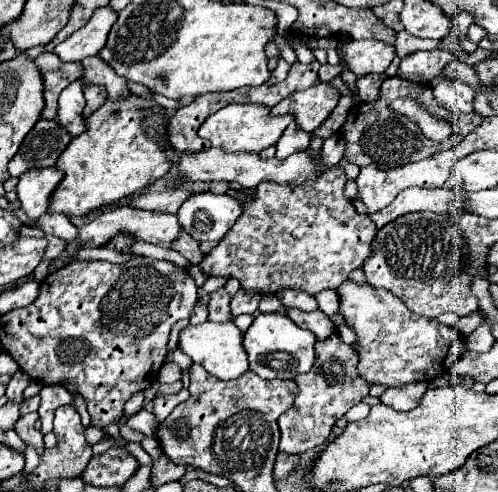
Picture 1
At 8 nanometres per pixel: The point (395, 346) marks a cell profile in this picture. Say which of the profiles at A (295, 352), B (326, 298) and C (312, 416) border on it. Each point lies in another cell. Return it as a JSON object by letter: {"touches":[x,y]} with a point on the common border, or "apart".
{"A":"apart","B":{"touches":[339,300]},"C":{"touches":[356,371]}}

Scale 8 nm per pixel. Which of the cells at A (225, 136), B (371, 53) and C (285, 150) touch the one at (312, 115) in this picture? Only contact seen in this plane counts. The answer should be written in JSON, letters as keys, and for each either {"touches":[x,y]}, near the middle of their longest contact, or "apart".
{"A":{"touches":[281,115]},"B":"apart","C":{"touches":[301,126]}}

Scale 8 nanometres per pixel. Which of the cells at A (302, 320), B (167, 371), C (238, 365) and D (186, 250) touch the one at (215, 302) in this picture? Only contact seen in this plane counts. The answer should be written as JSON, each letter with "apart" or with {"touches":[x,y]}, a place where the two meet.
{"A":"apart","B":"apart","C":{"touches":[218,322]},"D":"apart"}

